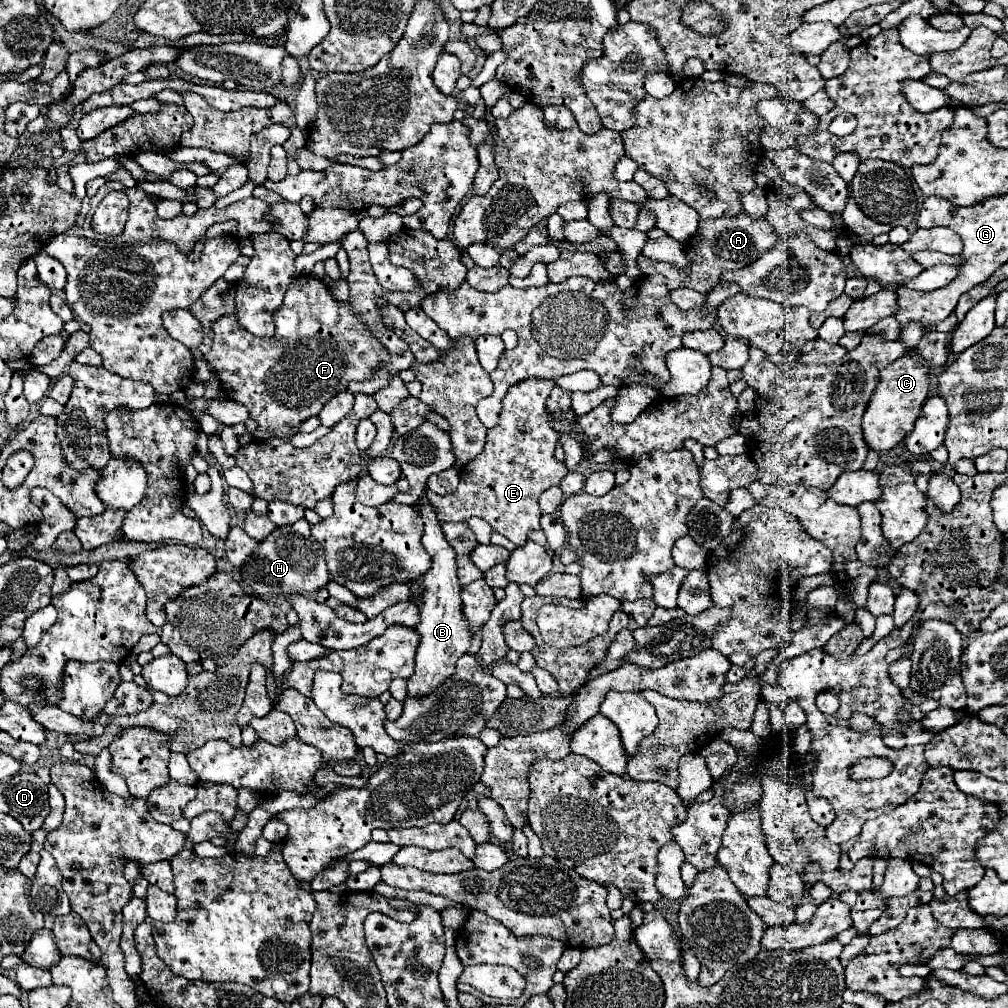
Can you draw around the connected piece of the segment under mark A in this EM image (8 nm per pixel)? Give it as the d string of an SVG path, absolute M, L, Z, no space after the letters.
M741 212L741 216L733 216L733 218L705 220L705 222L701 220L701 228L697 230L697 236L693 236L693 240L685 242L685 252L691 262L691 276L681 276L681 272L677 272L677 268L673 268L671 264L655 262L645 256L639 256L639 270L645 276L655 276L655 274L665 276L669 290L687 286L687 288L693 288L695 292L707 294L717 284L717 278L723 272L737 270L737 268L751 264L753 260L763 256L775 244L777 244L777 236L775 236L773 228L769 228L767 220L749 220L749 216L743 216L743 212Z

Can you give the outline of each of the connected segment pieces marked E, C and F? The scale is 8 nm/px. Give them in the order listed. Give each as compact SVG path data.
M529 378L515 384L505 394L497 428L487 430L483 452L461 468L457 490L451 496L439 496L429 490L429 500L433 500L433 508L441 522L463 522L471 516L479 516L487 520L493 530L519 546L527 542L529 532L541 528L539 496L559 486L561 478L569 474L567 466L553 458L557 432L551 428L551 414L545 408L553 386L555 380Z
M907 352L879 374L879 386L871 396L863 416L863 438L869 450L881 454L905 442L913 430L915 420L919 418L925 398L929 396L929 382L931 372L925 368L925 364L921 364L921 360L917 360L917 356L913 356L913 352Z
M309 274L293 278L283 306L275 312L275 324L277 328L273 338L257 338L245 332L243 328L235 326L233 314L223 316L213 324L213 348L209 352L209 360L217 378L221 380L223 394L229 400L245 404L251 418L259 424L257 432L253 434L257 440L269 440L271 436L289 440L293 434L291 426L317 416L335 394L347 390L349 382L367 382L369 378L375 378L377 370L387 366L391 360L387 348L375 338L373 330L361 320L357 312L353 312L351 302L335 300L325 282Z

